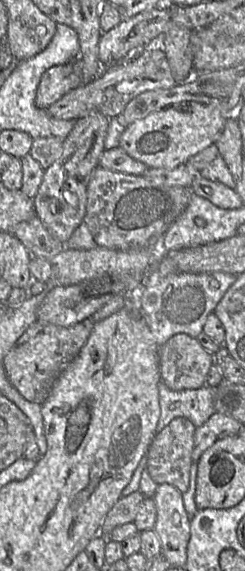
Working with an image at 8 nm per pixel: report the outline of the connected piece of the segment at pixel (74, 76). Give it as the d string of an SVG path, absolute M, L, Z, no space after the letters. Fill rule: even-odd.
M80 59L47 69L39 82L35 103L47 109L72 89L82 85Z

